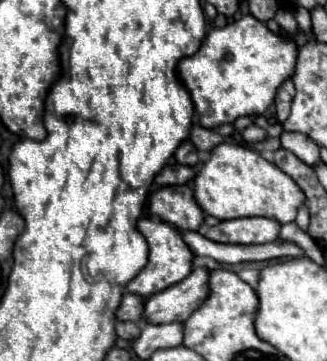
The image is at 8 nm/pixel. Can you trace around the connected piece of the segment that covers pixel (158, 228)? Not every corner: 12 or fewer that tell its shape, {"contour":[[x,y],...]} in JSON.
{"contour":[[140,218],[146,268],[126,286],[148,298],[184,280],[194,252],[178,228]]}

